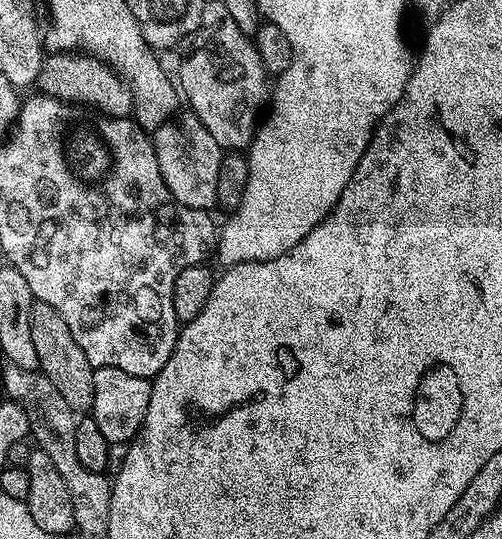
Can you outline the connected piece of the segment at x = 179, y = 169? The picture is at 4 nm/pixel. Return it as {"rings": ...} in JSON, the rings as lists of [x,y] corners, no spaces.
{"rings":[[[189,118],[188,124],[176,122],[163,123],[151,136],[158,169],[162,169],[162,177],[170,193],[181,205],[203,211],[211,208],[216,201],[216,182],[222,149],[196,118]]]}

